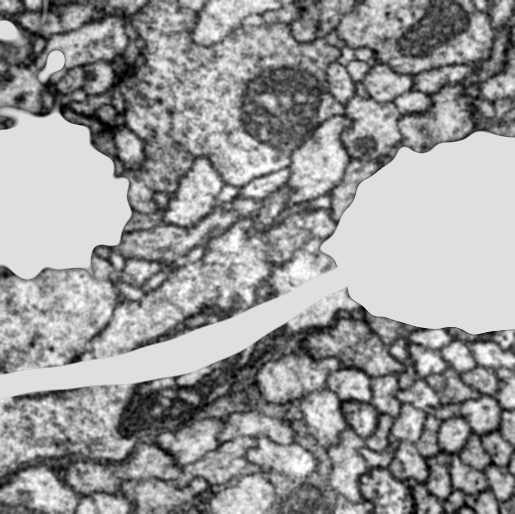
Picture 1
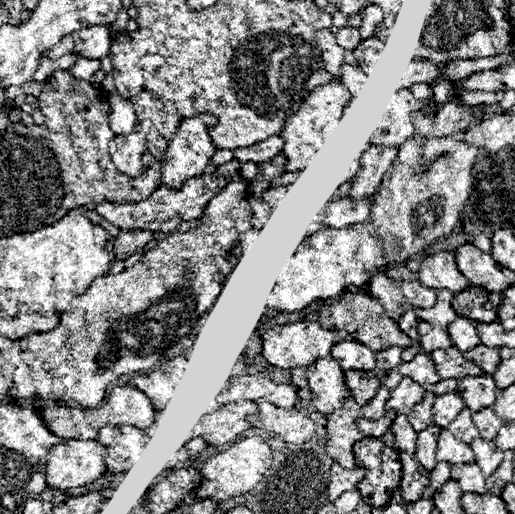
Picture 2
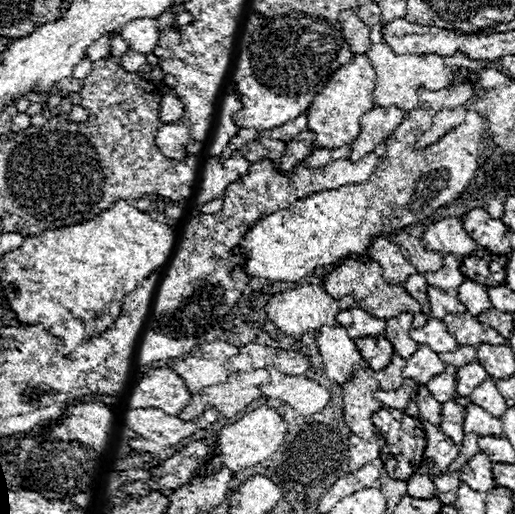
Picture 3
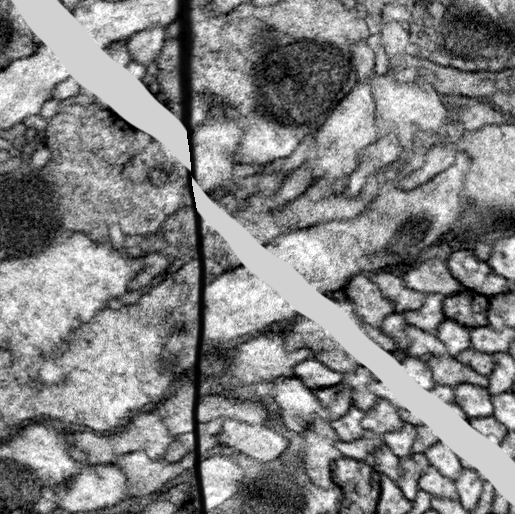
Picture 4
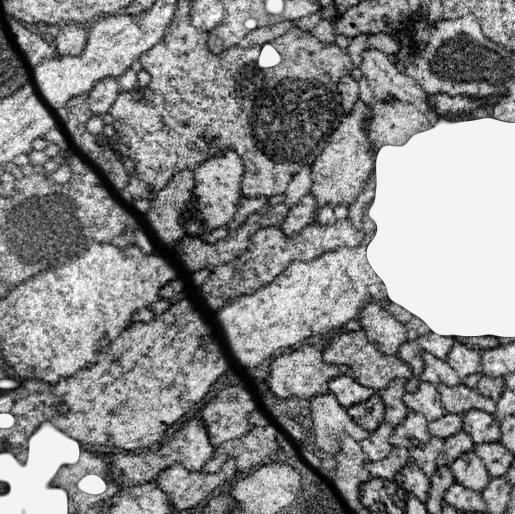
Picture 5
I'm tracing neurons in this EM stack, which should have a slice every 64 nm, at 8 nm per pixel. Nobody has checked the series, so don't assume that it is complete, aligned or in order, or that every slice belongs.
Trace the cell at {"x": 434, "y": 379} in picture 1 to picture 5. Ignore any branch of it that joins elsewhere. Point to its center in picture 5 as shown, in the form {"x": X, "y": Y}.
{"x": 460, "y": 400}

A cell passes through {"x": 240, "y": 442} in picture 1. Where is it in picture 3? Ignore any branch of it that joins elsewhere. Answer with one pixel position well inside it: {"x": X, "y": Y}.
{"x": 229, "y": 398}

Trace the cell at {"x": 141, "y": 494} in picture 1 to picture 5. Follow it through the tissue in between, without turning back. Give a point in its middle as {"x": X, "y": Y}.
{"x": 187, "y": 490}

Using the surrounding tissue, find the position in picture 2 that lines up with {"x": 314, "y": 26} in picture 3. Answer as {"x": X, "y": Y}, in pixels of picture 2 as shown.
{"x": 295, "y": 44}

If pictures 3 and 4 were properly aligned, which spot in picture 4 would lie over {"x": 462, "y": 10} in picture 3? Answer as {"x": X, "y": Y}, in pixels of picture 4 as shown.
{"x": 459, "y": 46}

